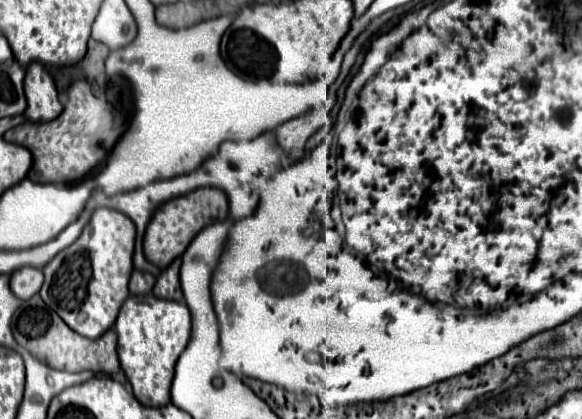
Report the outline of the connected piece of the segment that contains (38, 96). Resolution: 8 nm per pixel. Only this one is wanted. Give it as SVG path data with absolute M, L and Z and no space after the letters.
M32 62L26 68L24 88L26 88L26 98L28 98L28 108L24 116L30 122L50 122L60 116L62 104L58 100L54 80L40 62Z

